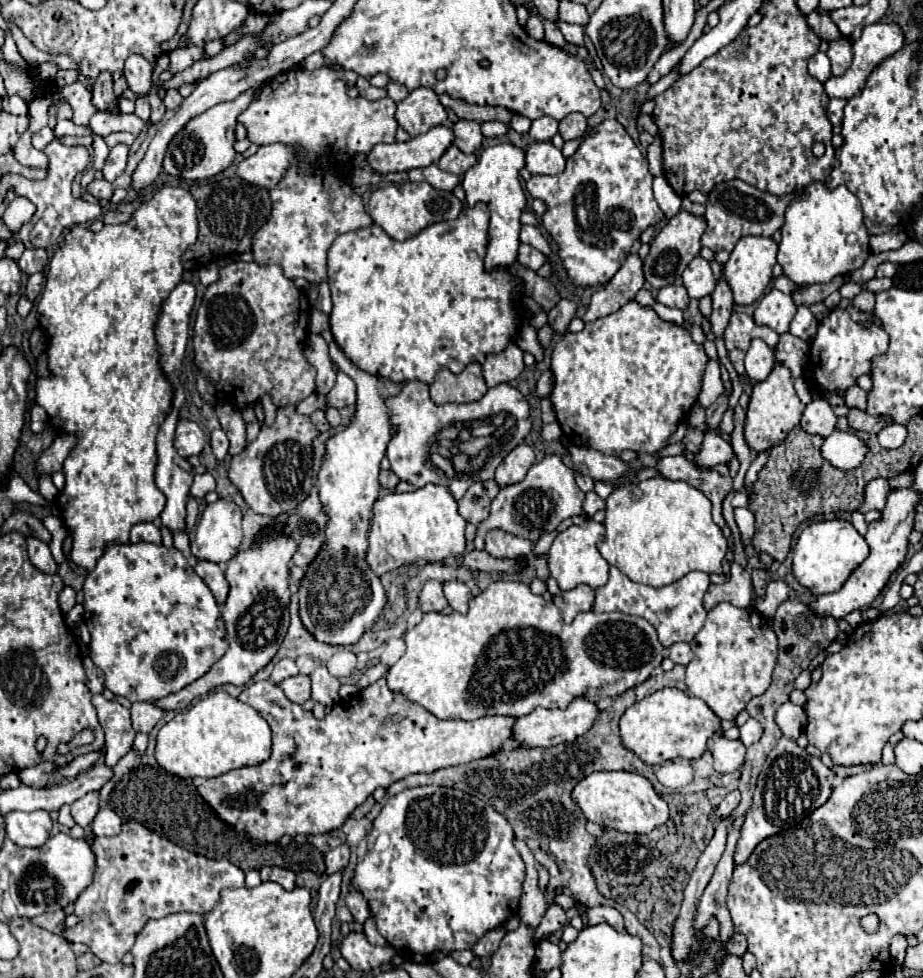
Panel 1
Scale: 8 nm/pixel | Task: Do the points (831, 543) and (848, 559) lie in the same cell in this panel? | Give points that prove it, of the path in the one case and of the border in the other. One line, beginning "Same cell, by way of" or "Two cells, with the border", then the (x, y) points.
Same cell, by way of (839, 550)

